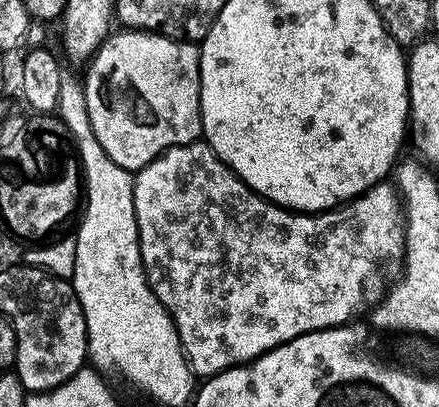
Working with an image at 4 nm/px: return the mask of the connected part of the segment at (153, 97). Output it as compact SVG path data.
M157 30L118 31L106 37L106 41L94 51L93 58L85 65L88 118L92 122L96 142L104 146L104 154L108 154L116 166L137 174L145 164L152 163L169 148L195 143L202 136L200 48L197 43L173 40Z

